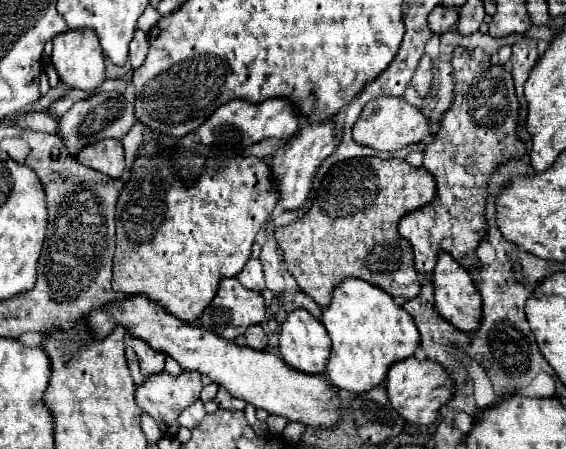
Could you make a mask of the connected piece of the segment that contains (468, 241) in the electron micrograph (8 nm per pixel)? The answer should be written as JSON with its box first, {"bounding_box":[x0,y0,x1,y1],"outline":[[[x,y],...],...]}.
{"bounding_box":[398,47,526,273],"outline":[[[464,47],[454,49],[450,63],[454,71],[454,103],[448,111],[444,111],[438,133],[424,147],[424,161],[422,161],[424,169],[428,169],[436,181],[436,195],[428,205],[406,213],[398,225],[398,233],[412,243],[416,269],[422,273],[432,273],[436,265],[436,253],[440,249],[448,251],[466,269],[480,265],[476,257],[476,245],[486,235],[486,217],[484,217],[486,175],[492,169],[496,169],[498,163],[510,157],[518,159],[526,153],[526,145],[516,135],[518,99],[514,95],[512,73],[504,65],[496,65],[490,59],[482,59],[482,61],[474,59],[474,55]]]}

